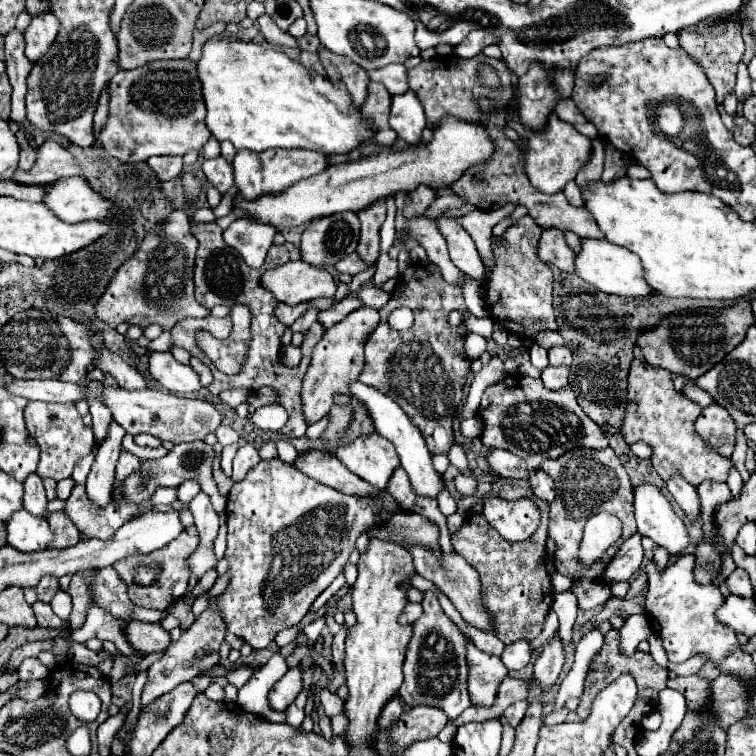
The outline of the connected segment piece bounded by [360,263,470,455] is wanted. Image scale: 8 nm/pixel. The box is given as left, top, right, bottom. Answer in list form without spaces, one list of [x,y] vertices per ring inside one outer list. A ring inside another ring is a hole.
[[[432,263],[428,265],[416,265],[410,271],[406,271],[406,275],[398,281],[396,289],[392,291],[390,303],[386,303],[386,307],[380,309],[380,325],[374,331],[374,335],[370,335],[368,343],[366,343],[366,365],[360,373],[360,381],[374,385],[376,389],[380,389],[384,395],[388,395],[390,399],[394,399],[402,411],[410,417],[410,421],[422,431],[422,437],[430,449],[432,455],[448,455],[450,447],[454,445],[454,419],[456,419],[456,411],[464,401],[464,393],[462,387],[466,383],[466,375],[470,369],[470,359],[464,355],[464,347],[462,347],[462,335],[468,331],[464,325],[460,325],[458,329],[450,327],[446,317],[452,309],[464,311],[464,297],[462,291],[456,285],[444,283],[438,267],[434,267]],[[396,307],[414,307],[414,325],[408,331],[394,331],[388,327],[388,315],[392,309]]]

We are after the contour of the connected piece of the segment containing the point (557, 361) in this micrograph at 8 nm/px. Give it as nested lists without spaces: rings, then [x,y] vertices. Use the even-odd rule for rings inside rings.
[[[564,345],[564,347],[552,347],[548,351],[548,359],[550,359],[550,365],[558,367],[558,365],[570,365],[572,363],[572,351]]]

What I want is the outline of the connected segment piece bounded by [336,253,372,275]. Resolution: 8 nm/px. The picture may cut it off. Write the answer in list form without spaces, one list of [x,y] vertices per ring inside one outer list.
[[[352,253],[352,255],[348,255],[346,259],[342,259],[342,261],[336,263],[336,269],[338,269],[340,273],[350,273],[350,275],[356,275],[356,273],[360,273],[360,271],[366,271],[366,269],[370,269],[370,267],[372,267],[372,265],[366,263],[366,261],[362,261],[356,253]]]

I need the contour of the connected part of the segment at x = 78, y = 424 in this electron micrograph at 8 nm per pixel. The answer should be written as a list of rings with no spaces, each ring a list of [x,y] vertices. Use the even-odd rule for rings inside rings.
[[[30,401],[24,409],[26,427],[30,435],[36,439],[40,447],[40,463],[36,473],[46,479],[52,477],[56,481],[72,475],[74,465],[94,451],[94,433],[84,425],[80,413],[74,403],[46,403],[46,401]]]

